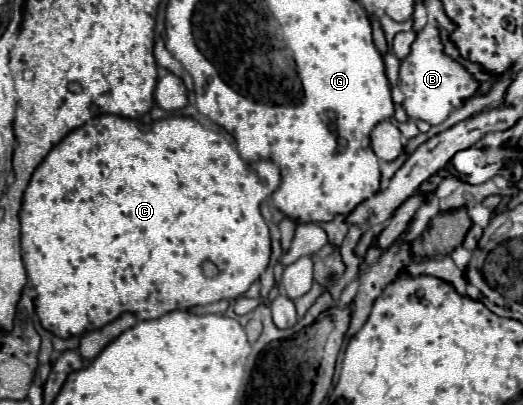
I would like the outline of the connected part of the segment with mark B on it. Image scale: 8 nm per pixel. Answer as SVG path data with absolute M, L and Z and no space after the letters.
M426 24L414 44L412 52L401 61L398 87L404 94L404 110L410 120L424 120L430 126L436 126L448 118L448 114L460 108L470 96L474 96L478 82L454 60L444 56L442 44L438 38L438 28Z

